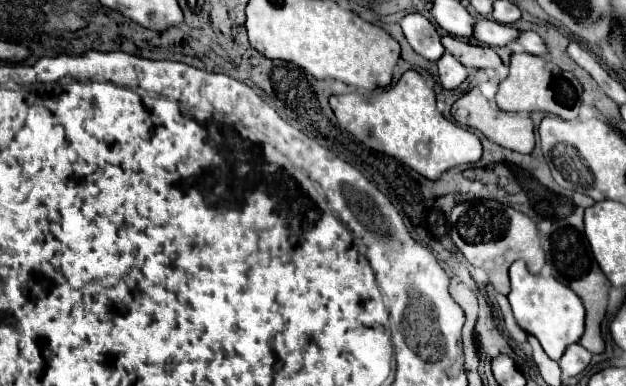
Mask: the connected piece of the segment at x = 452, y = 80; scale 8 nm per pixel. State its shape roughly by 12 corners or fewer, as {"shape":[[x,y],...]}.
{"shape":[[449,52],[439,62],[443,88],[457,88],[467,68]]}

